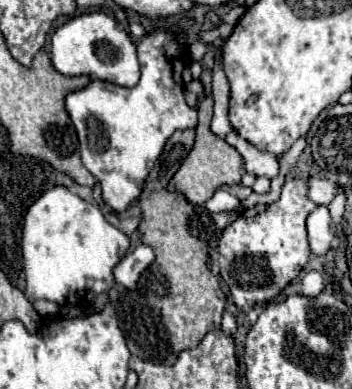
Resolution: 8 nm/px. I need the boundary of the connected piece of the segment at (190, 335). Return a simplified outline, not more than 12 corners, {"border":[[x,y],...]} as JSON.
{"border":[[176,131],[136,199],[156,259],[112,299],[128,349],[174,363],[220,329],[208,271],[234,211],[166,191],[192,149]]}

